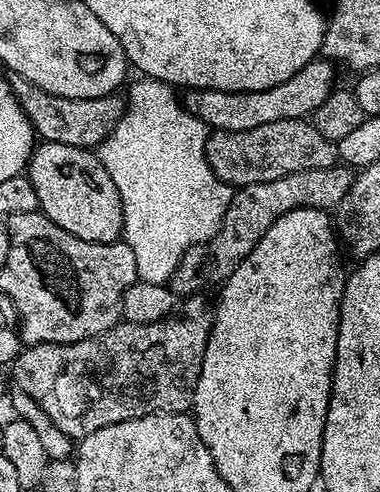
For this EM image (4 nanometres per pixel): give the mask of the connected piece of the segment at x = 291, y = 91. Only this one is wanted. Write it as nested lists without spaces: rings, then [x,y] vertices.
[[[325,57],[313,59],[300,73],[292,73],[288,81],[272,85],[272,89],[259,91],[207,91],[191,90],[185,96],[184,106],[199,119],[204,120],[207,128],[214,131],[243,131],[257,129],[259,125],[268,125],[268,121],[288,121],[289,119],[306,119],[313,116],[314,110],[329,97],[332,90],[330,82],[334,79],[335,68],[331,60]]]

